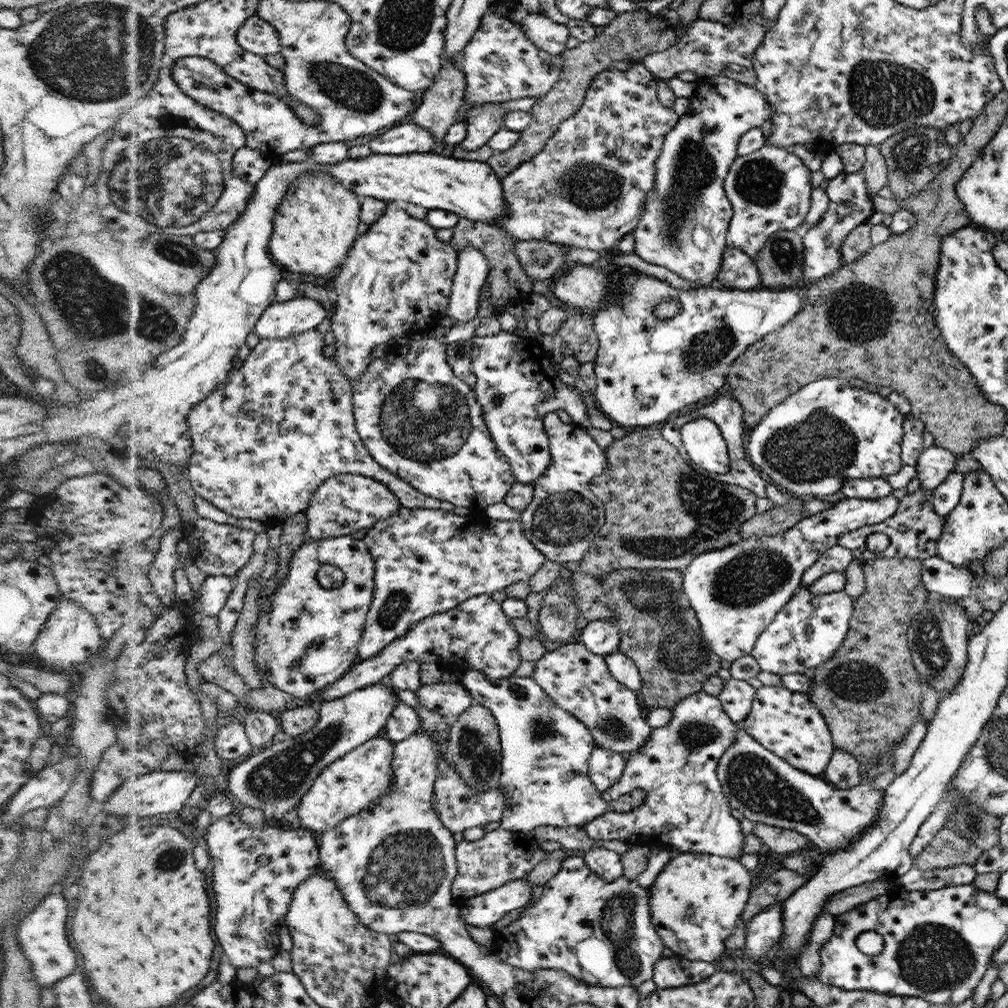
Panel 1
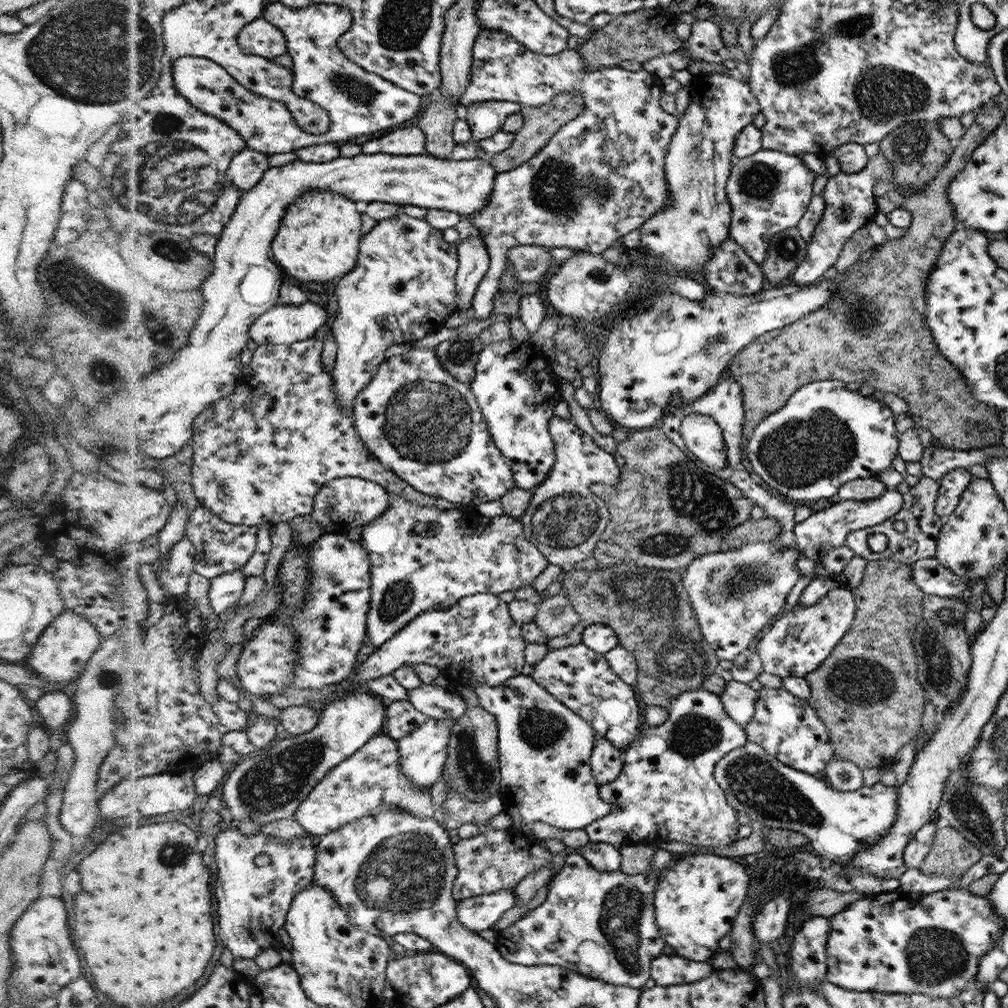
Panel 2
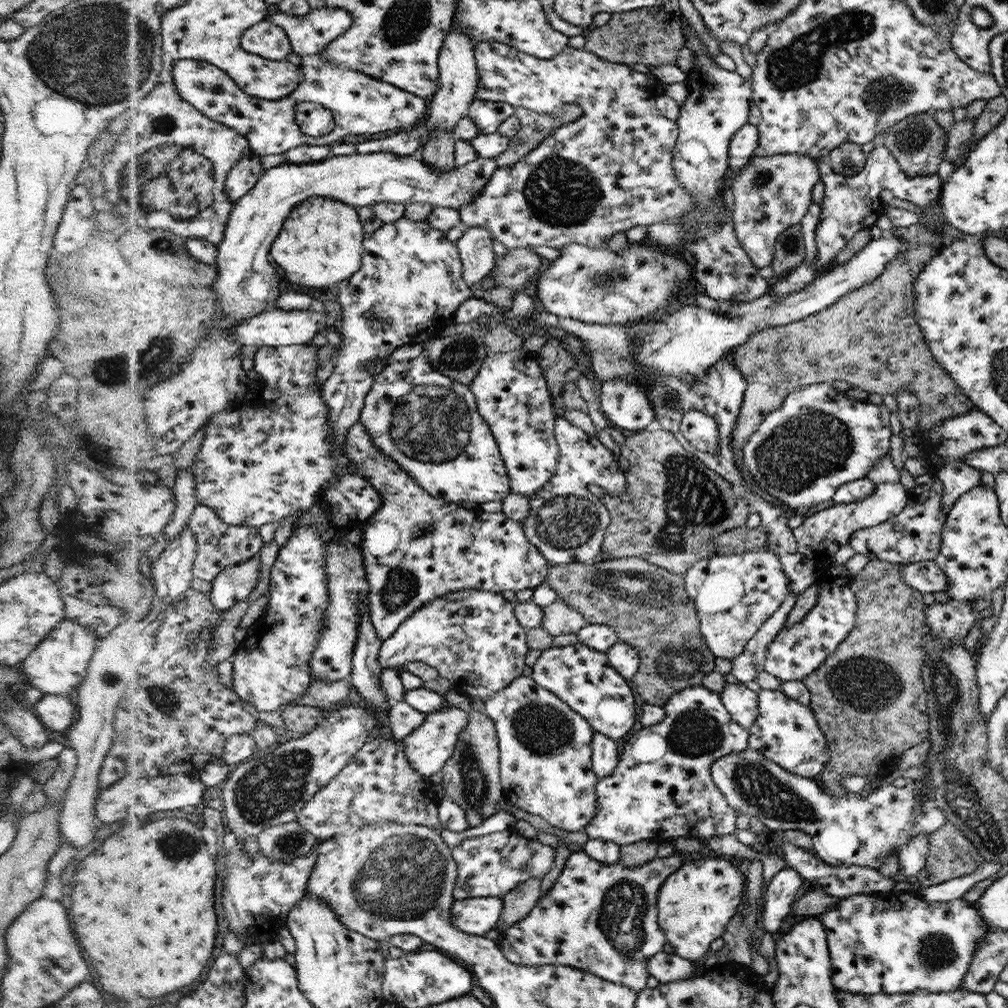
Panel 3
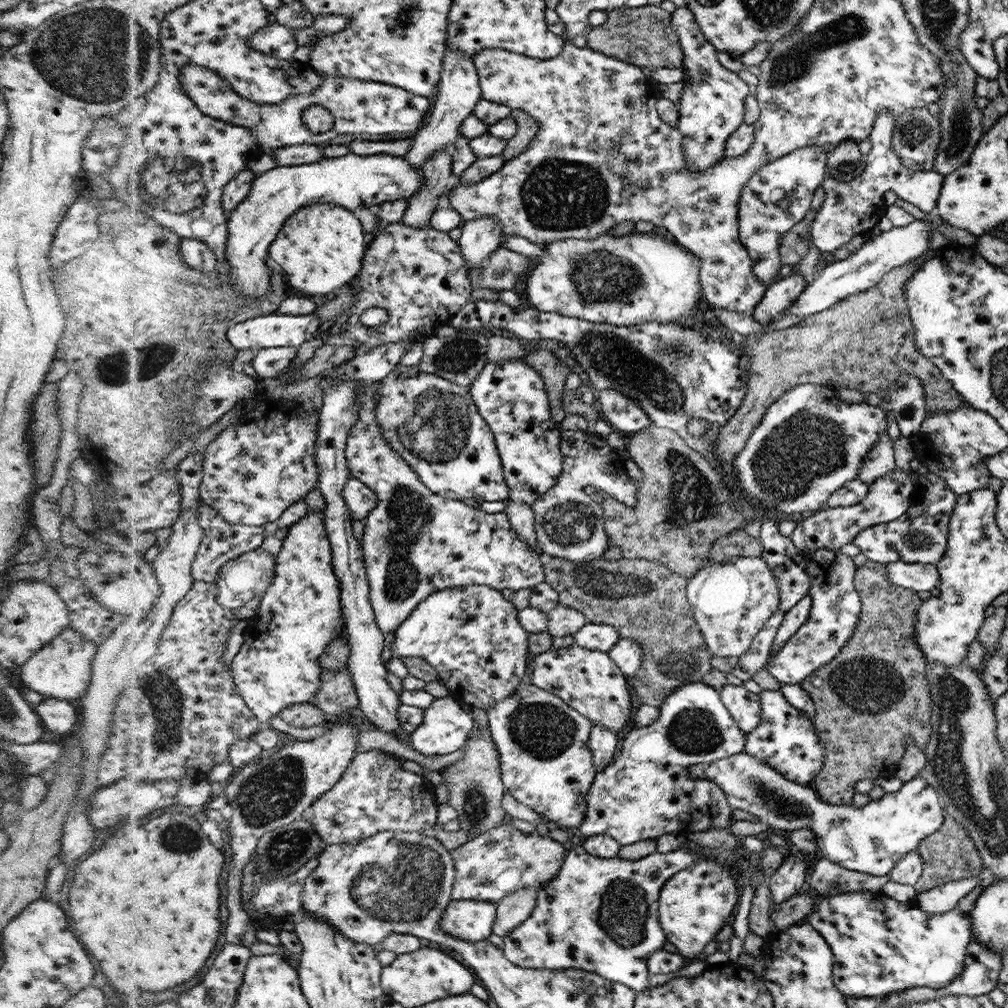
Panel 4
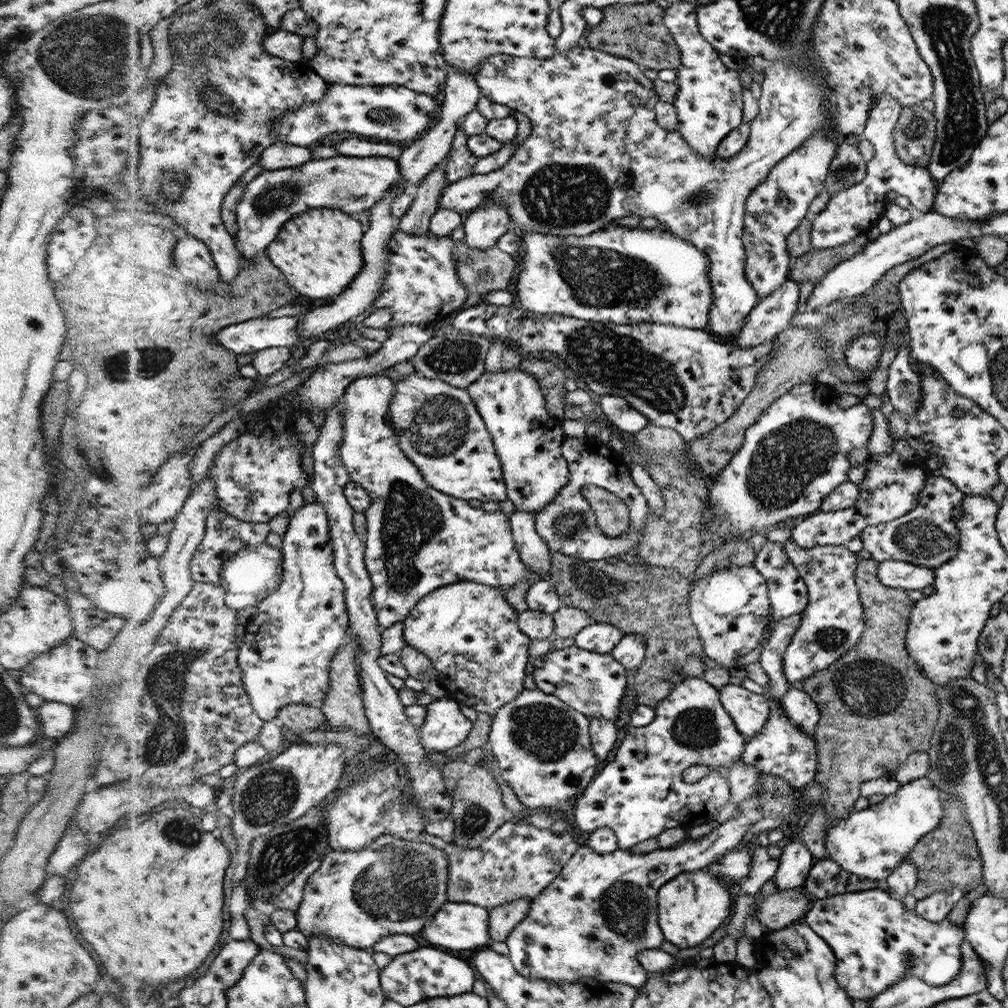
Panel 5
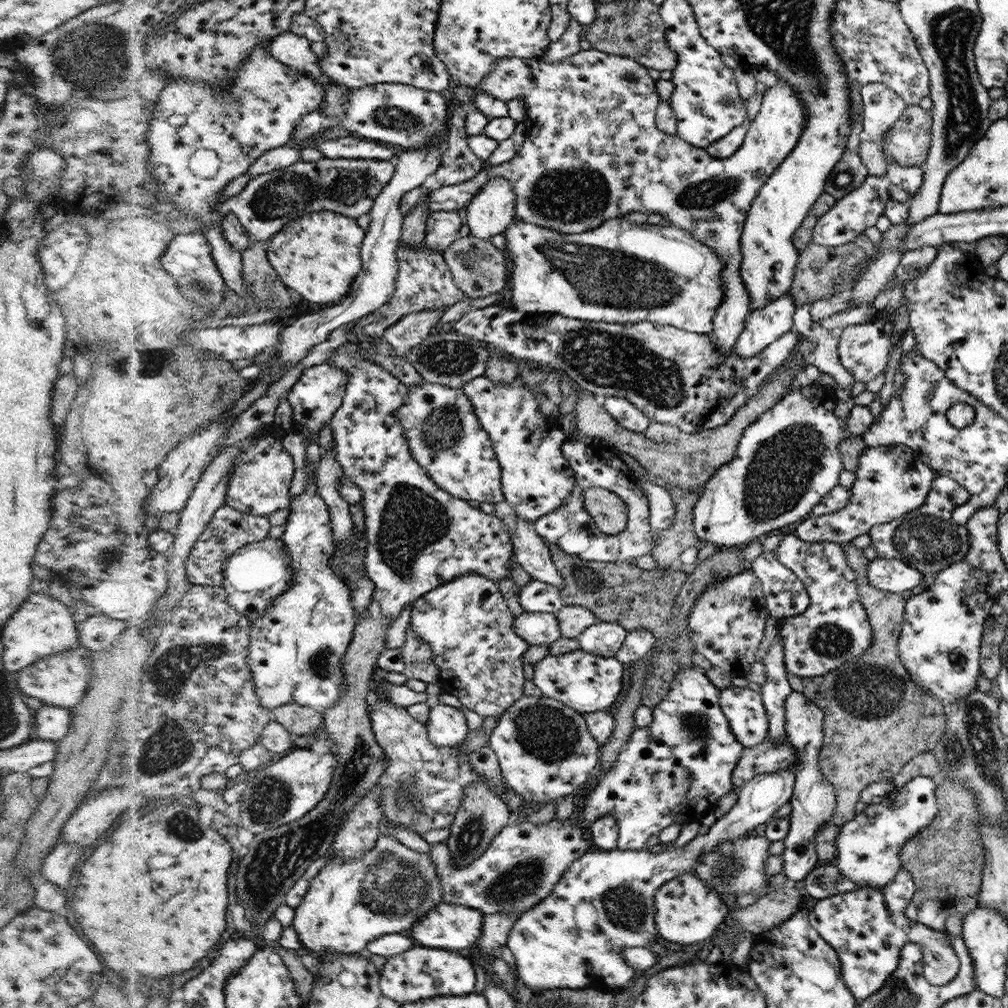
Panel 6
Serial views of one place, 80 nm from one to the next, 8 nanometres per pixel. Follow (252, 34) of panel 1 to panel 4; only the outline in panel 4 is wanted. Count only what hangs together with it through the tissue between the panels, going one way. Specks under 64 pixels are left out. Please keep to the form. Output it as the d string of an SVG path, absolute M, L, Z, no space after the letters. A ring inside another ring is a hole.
M275 21L258 31L249 40L249 44L258 52L283 60L293 60L298 46L300 46L296 33Z

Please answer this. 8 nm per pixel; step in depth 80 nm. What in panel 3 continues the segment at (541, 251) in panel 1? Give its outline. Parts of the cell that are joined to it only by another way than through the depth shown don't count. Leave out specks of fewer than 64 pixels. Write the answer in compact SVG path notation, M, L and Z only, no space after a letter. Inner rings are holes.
M529 247L514 248L495 259L495 267L488 275L493 276L497 286L521 290L532 276L540 274L542 259Z

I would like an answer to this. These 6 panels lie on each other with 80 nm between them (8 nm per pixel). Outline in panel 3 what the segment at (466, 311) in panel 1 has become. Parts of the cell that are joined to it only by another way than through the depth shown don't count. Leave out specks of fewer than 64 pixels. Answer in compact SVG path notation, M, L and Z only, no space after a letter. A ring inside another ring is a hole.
M466 227L463 235L455 242L463 261L463 276L467 285L481 284L495 267L493 234L490 228Z

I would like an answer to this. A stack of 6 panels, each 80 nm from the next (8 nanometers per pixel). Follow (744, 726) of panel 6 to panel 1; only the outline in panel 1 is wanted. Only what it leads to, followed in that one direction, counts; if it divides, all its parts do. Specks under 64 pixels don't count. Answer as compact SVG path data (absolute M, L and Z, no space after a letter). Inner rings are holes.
M732 678L724 682L722 692L718 697L727 715L740 724L752 711L757 691L748 682Z

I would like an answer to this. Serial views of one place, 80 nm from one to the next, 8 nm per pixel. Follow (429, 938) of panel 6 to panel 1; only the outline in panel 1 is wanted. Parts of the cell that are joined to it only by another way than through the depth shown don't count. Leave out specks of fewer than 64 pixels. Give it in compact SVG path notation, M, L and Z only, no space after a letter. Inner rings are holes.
M528 879L514 880L495 891L467 899L462 905L464 921L473 927L489 927L512 910L526 908L533 898L533 888Z

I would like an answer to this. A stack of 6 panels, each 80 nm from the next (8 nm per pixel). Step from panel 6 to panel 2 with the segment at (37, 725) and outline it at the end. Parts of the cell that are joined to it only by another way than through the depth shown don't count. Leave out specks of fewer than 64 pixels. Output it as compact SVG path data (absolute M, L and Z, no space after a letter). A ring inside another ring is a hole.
M45 692L36 701L36 710L44 720L42 725L51 730L65 727L70 720L72 704L72 697L67 692Z

